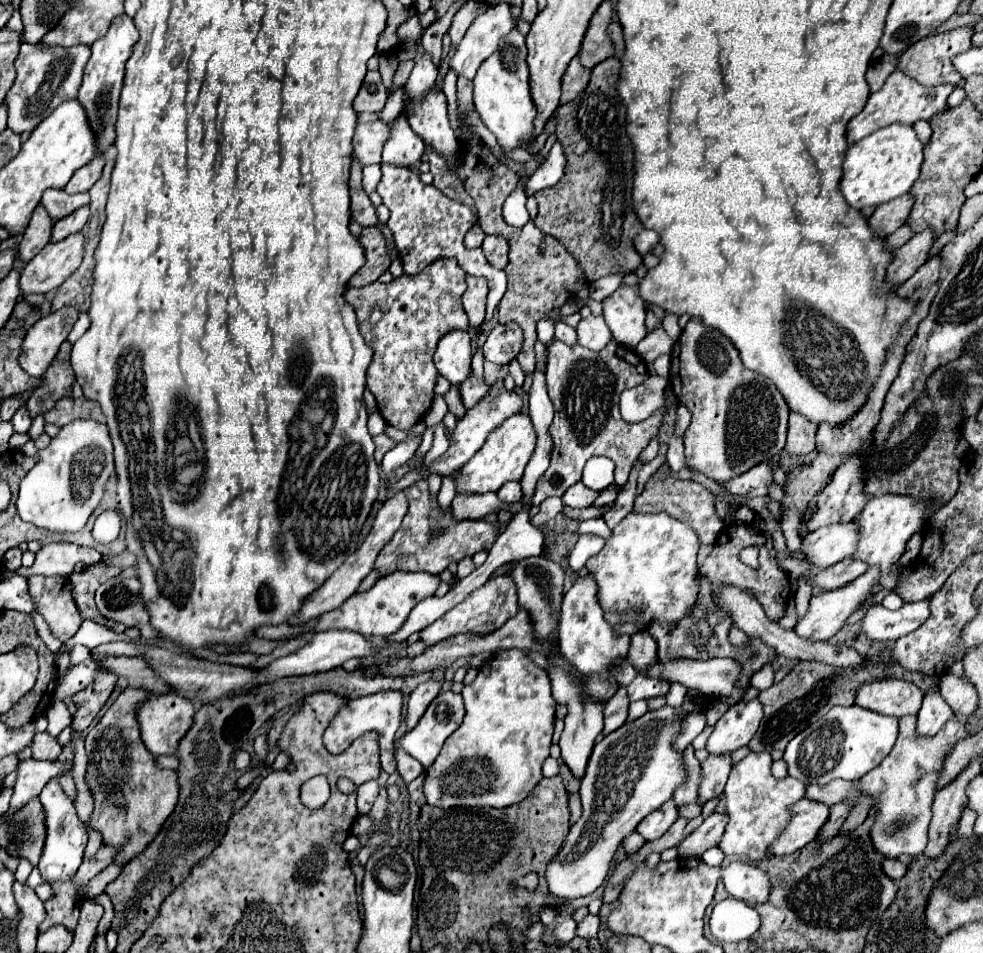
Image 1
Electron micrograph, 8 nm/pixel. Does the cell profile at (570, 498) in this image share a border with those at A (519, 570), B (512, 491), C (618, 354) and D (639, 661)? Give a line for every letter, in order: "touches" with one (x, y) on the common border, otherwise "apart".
A: apart
B: apart
C: touches (569, 487)
D: apart

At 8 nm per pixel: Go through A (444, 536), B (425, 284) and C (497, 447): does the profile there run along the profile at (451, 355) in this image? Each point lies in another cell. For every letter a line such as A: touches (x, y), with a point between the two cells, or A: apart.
A: apart
B: touches (437, 344)
C: apart

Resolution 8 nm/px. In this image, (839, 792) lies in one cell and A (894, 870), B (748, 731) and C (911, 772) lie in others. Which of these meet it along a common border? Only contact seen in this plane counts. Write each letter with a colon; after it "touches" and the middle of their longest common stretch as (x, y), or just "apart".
A: apart
B: apart
C: touches (849, 791)

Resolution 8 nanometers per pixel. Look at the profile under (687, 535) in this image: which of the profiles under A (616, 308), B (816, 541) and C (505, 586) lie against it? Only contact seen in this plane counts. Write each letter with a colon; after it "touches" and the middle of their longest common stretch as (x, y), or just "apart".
A: apart
B: apart
C: apart

